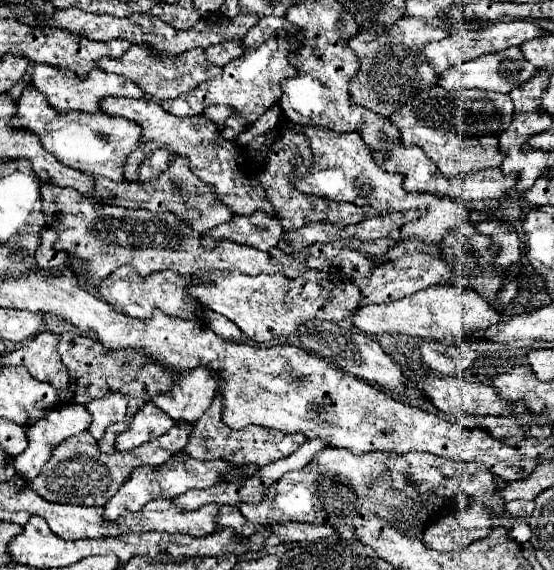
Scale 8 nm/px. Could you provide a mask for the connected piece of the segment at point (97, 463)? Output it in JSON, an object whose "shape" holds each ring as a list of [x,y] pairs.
{"shape":[[[178,420],[160,438],[155,438],[129,452],[115,452],[112,456],[102,454],[96,446],[94,436],[88,430],[84,430],[72,438],[62,440],[52,450],[52,456],[44,464],[42,472],[34,480],[30,480],[30,488],[50,502],[62,502],[62,504],[66,502],[66,504],[80,504],[80,506],[104,506],[116,494],[116,490],[128,480],[130,472],[136,468],[134,466],[164,464],[172,454],[180,452],[186,446],[192,428],[194,428],[194,424]]]}

